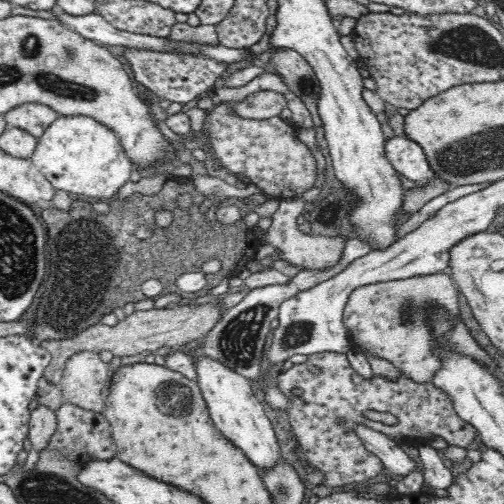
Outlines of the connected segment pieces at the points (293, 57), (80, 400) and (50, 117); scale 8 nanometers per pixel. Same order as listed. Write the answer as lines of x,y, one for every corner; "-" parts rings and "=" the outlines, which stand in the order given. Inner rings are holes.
277,49
270,56
270,66
274,68
276,75
282,77
284,85
290,89
305,104
313,119
313,125
321,126
316,98
318,98
318,81
315,81
314,74
308,62
290,49
=
82,351
66,360
58,386
65,402
102,412
106,405
102,396
106,382
106,363
102,362
98,353
=
30,102
8,110
3,118
8,126
26,129
26,132
30,132
38,139
44,134
46,127
50,126
58,116
54,110
50,109
50,106

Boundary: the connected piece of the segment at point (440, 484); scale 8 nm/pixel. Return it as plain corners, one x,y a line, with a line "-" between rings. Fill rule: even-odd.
429,444
420,445
417,448
420,452
420,459
424,463
424,483
422,493
429,494
436,498
438,490
448,490
452,486
453,476
450,470
444,466
443,458
439,457
438,450

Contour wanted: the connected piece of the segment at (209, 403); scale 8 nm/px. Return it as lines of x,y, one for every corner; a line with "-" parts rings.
199,351
194,353
194,371
196,382
216,428
232,444
243,450
257,469
274,467
281,459
278,438
248,378

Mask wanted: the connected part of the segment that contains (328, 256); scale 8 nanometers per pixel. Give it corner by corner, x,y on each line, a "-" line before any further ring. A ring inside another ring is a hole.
302,196
284,198
280,200
278,208
272,214
272,223
267,232
260,239
260,244
271,244
280,250
281,261
302,268
326,268
330,271
342,255
342,248
346,244
344,237
323,237
302,233
296,227
296,218
306,209
306,202

